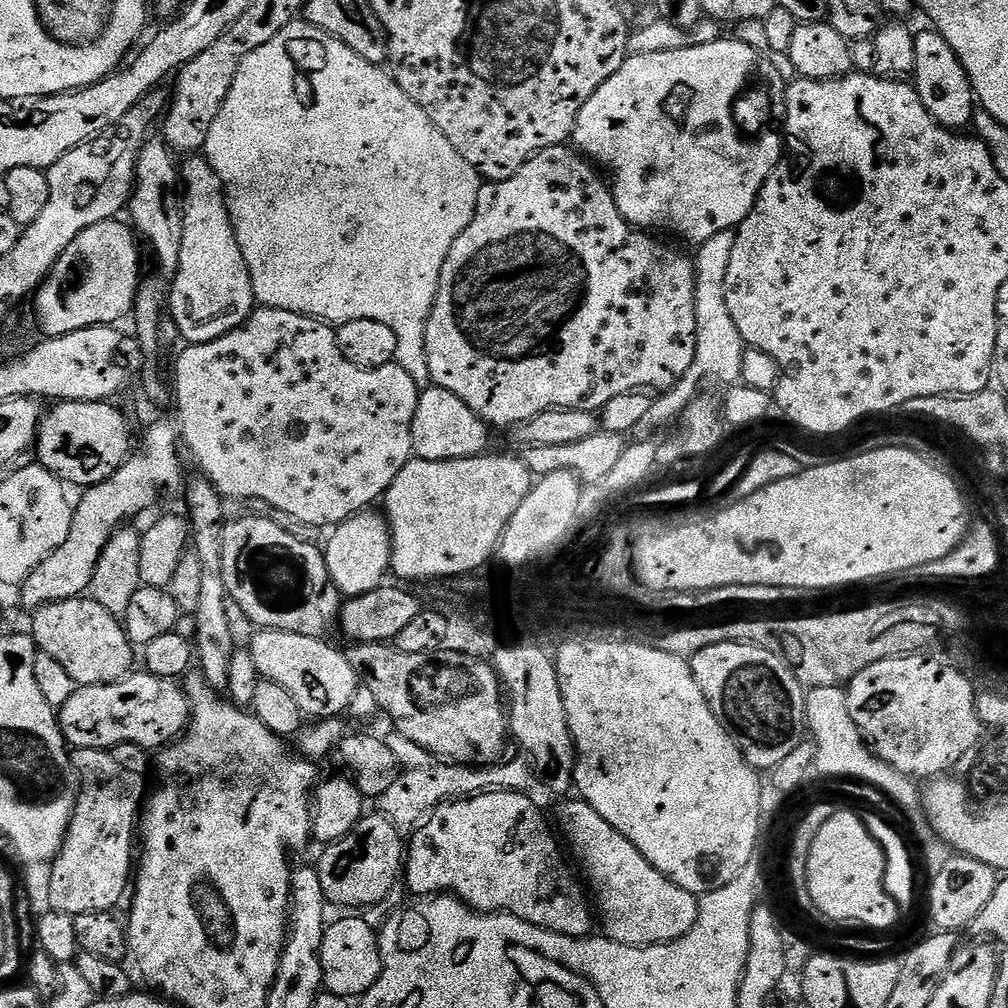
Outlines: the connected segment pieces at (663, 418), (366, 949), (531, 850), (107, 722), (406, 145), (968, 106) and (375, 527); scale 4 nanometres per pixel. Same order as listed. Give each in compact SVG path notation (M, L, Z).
M735 231L719 232L714 234L705 244L699 245L695 253L696 266L696 346L695 358L691 368L672 388L665 389L659 398L653 399L649 412L641 421L643 425L664 426L672 420L676 421L684 414L686 406L705 389L715 388L718 384L733 385L740 380L742 358L744 357L745 343L730 316L730 306L726 306L726 270L730 266L730 250L734 250L736 241Z
M363 917L342 918L325 927L322 942L324 985L327 991L346 997L359 998L368 992L370 986L381 976L381 950L379 935L366 925Z
M489 790L487 792L479 792L476 796L466 796L462 800L454 800L446 804L441 804L435 809L415 829L416 837L410 840L406 848L406 880L408 876L408 884L417 893L420 898L431 898L437 894L451 894L457 900L463 900L469 908L475 908L477 912L509 912L511 916L522 918L526 922L530 922L539 928L545 928L551 932L557 932L563 936L578 936L587 938L593 935L592 920L594 924L594 908L590 903L589 893L586 891L585 885L582 883L581 877L572 873L570 865L564 861L564 852L560 849L560 844L556 841L557 833L548 825L548 820L544 817L544 812L528 797L524 792L506 792L503 790Z
M136 670L118 684L86 684L77 687L76 692L70 694L70 699L59 708L58 715L64 740L73 749L110 750L119 744L134 742L149 750L159 750L183 736L188 727L190 709L188 696L176 680L161 680L147 670Z
M293 22L282 30L282 34L270 38L266 46L258 46L258 50L240 59L234 86L230 86L230 94L226 94L226 102L222 102L218 118L214 118L214 126L210 126L210 138L206 138L202 152L208 165L224 183L224 199L228 201L232 229L250 270L257 305L313 316L333 326L358 322L358 318L382 322L382 326L390 326L394 338L398 338L395 363L414 378L416 385L427 385L430 366L426 366L426 326L450 246L454 246L458 234L470 226L476 212L476 193L482 177L470 162L466 162L466 158L462 158L462 154L458 154L458 150L454 150L454 146L450 146L450 142L446 142L446 134L426 118L426 110L422 110L422 106L418 106L381 65L366 62L366 58L354 54L348 44L318 30L313 24Z
M922 30L916 32L914 42L914 83L916 92L922 98L922 102L928 108L928 112L934 119L939 120L946 128L964 130L974 120L974 93L972 83L962 66L958 62L958 54L942 38L942 34L935 30Z
M365 510L335 525L328 548L323 549L324 561L336 583L336 589L345 597L360 596L381 587L385 583L384 575L389 575L392 563L392 537L388 521L379 511Z

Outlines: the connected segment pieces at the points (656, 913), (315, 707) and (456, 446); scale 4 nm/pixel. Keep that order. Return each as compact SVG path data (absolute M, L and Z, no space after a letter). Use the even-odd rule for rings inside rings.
M583 798L575 799L568 800L561 806L559 831L561 833L564 831L568 835L568 840L572 843L572 852L584 867L583 875L594 897L599 923L600 920L604 923L603 935L619 944L639 948L643 948L645 944L665 944L685 936L694 926L700 913L697 897L691 892L682 890L682 886L670 882L670 878L666 878L650 862L646 862L644 855L622 833L614 830L614 826L610 826L610 822L606 822L606 818L598 814L598 810L594 810Z
M266 628L255 633L250 644L254 664L261 677L286 686L294 694L300 711L308 718L340 718L347 713L350 698L358 687L358 673L350 666L348 656L331 648L327 639L306 638L302 634L290 634L282 630Z
M428 386L420 392L412 423L412 451L421 460L461 460L483 456L492 436L489 425L450 390Z

